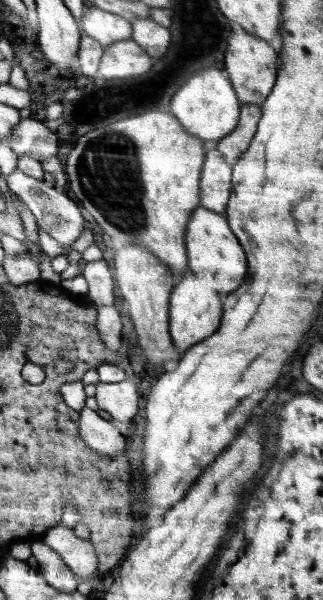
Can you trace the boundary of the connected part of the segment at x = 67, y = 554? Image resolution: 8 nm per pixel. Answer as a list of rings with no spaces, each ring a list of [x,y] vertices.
[[[61,523],[48,529],[41,538],[75,573],[77,584],[94,579],[98,571],[98,557],[91,540],[77,537],[73,528]]]

